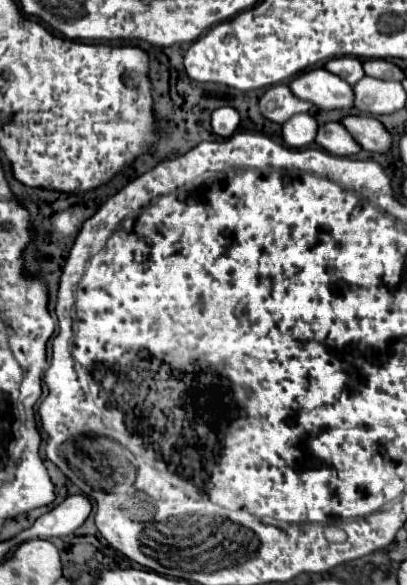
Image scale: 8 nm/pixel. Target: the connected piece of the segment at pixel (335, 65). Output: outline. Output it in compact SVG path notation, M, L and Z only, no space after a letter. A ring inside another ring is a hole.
M344 57L344 59L330 59L326 63L326 69L332 71L334 75L340 75L344 81L348 81L350 85L356 85L362 77L364 77L364 69L362 69L362 61L360 59L352 59L352 57Z

